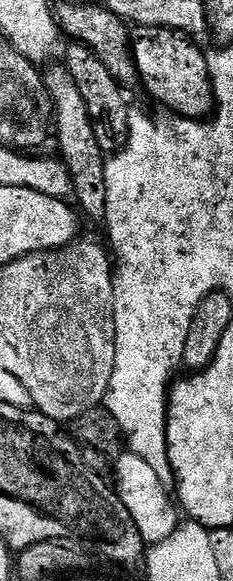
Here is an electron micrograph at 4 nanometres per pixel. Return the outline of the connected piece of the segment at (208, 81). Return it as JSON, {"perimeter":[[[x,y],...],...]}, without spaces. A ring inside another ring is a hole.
{"perimeter":[[[143,28],[133,33],[134,64],[146,83],[146,88],[163,104],[163,109],[188,120],[209,117],[216,108],[216,80],[212,75],[212,60],[205,56],[189,35],[173,28]]]}

